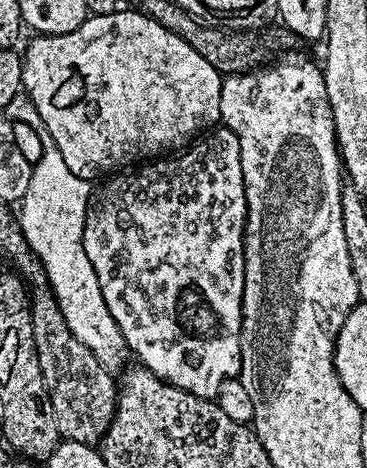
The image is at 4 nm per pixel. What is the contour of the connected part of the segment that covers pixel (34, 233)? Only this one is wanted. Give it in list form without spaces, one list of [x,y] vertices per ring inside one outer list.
[[[44,136],[43,154],[38,162],[32,164],[29,191],[25,191],[17,216],[25,239],[43,264],[61,315],[73,337],[79,339],[102,363],[119,365],[123,361],[123,353],[128,352],[127,341],[101,295],[101,283],[97,283],[93,263],[89,263],[89,255],[85,255],[83,246],[85,211],[92,192],[92,182],[73,175],[65,159],[61,159],[61,151],[57,151],[53,139]]]

